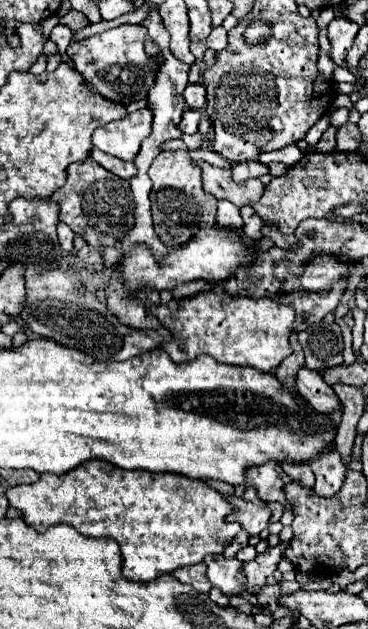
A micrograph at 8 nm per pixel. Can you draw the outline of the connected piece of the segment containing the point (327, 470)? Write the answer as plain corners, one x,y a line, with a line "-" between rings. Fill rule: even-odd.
323,452
311,460
311,470
317,478
313,490
321,496
333,496
345,480
345,468
339,452

